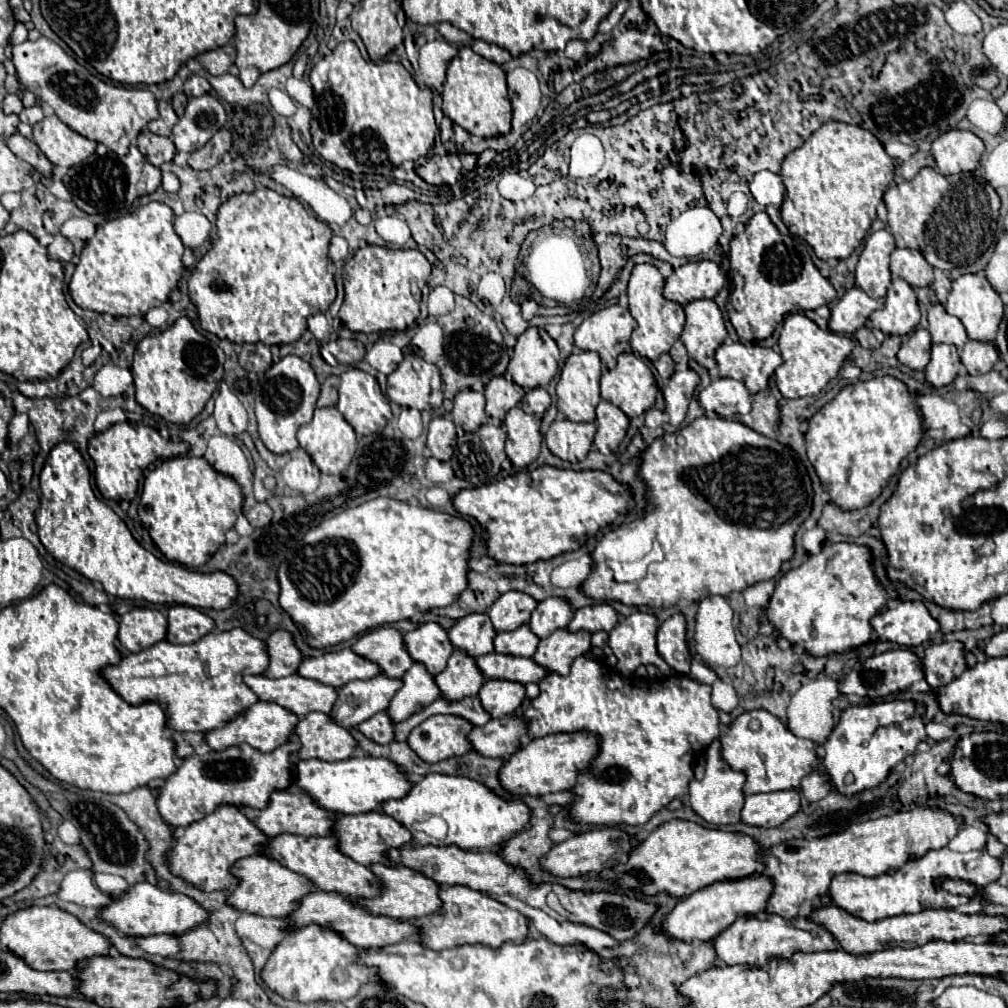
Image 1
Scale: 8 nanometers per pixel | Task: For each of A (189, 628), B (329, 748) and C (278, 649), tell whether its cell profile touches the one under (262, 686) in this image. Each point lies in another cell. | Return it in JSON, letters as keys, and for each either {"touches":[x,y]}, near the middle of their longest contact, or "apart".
{"A":"apart","B":{"touches":[316,711]},"C":{"touches":[278,677]}}

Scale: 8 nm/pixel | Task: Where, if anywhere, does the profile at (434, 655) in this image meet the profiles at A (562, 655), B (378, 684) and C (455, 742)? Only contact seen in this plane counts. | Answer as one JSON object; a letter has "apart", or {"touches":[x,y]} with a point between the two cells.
{"A":"apart","B":"apart","C":"apart"}

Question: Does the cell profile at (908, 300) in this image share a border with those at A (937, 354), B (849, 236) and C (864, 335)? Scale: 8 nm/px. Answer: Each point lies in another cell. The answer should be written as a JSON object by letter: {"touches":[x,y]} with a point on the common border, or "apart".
{"A":"apart","B":"apart","C":{"touches":[880,331]}}

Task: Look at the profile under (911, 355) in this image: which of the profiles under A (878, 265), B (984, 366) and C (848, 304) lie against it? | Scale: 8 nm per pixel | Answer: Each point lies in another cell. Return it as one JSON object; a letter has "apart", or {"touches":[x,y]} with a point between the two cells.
{"A":"apart","B":"apart","C":"apart"}

